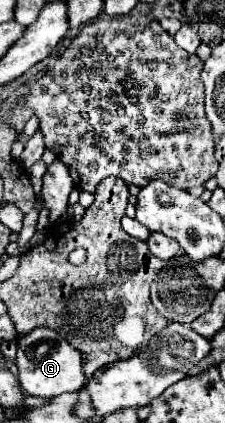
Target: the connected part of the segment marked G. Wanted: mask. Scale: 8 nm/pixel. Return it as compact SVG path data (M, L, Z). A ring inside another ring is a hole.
M38 327L16 341L16 367L18 367L18 383L28 395L36 397L56 397L68 391L80 391L86 383L86 375L82 371L82 357L80 353L54 329Z

